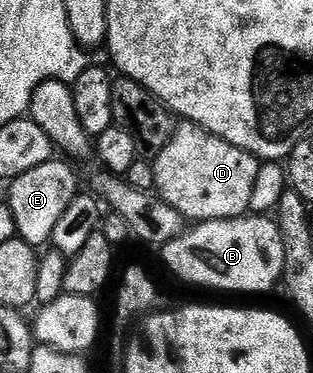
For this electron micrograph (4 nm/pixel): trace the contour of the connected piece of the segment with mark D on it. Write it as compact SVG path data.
M182 122L153 157L152 163L157 195L187 221L227 220L247 215L260 167L258 157L250 152L224 142L200 126Z

